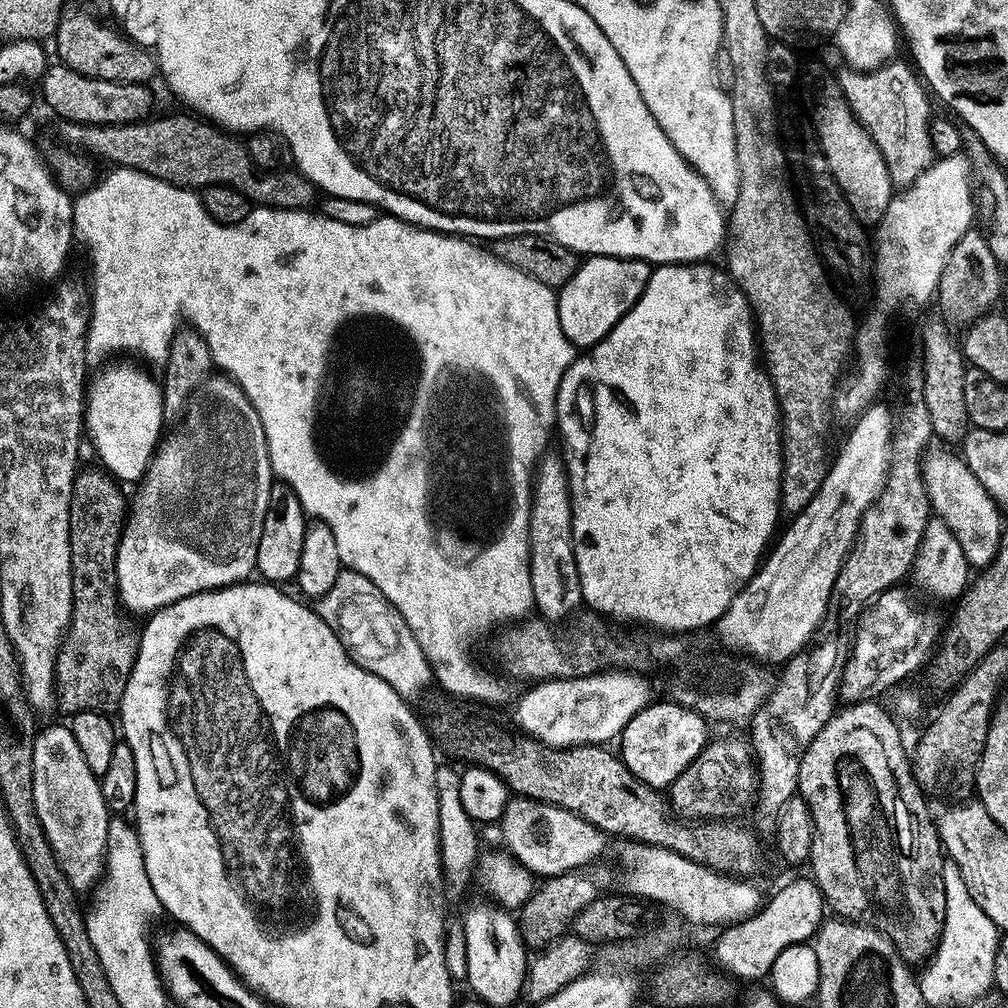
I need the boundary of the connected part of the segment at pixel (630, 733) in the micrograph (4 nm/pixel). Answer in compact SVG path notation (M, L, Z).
M667 698L661 700L661 704L651 702L644 709L638 710L618 737L620 759L628 767L630 774L634 774L634 778L653 790L668 790L710 741L709 721Z

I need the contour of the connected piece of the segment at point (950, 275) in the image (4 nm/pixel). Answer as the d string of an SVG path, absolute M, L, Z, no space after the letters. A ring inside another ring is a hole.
M971 228L958 240L939 280L936 303L941 319L950 326L964 326L984 315L995 305L1002 288L1002 267L992 255L987 237L976 231Z

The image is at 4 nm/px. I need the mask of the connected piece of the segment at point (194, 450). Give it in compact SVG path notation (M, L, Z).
M212 374L203 381L202 392L203 388L204 396L197 395L194 402L189 403L182 417L184 429L181 430L180 436L165 435L161 439L156 455L152 457L152 462L144 473L144 479L139 481L137 488L140 489L136 492L136 501L133 504L131 501L130 519L125 523L120 545L116 549L116 590L121 605L127 611L129 608L132 612L151 614L187 596L199 592L214 592L217 588L229 588L231 584L247 581L251 577L248 575L256 572L258 542L262 542L262 522L266 522L266 514L274 503L274 495L272 496L274 477L266 430L262 430L262 418L258 418L258 410L254 410L250 398L246 398L246 394L236 385L235 380L223 374Z

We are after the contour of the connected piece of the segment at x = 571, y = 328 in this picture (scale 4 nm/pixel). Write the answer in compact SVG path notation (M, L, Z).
M588 256L577 267L576 273L558 289L556 305L558 322L562 322L562 334L573 349L593 348L638 302L653 265L645 260L627 260L621 256Z

